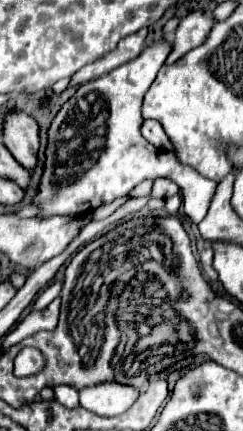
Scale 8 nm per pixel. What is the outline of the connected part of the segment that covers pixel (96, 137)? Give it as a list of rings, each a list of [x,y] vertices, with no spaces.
[[[156,36],[138,58],[122,64],[110,74],[82,84],[60,108],[48,130],[46,166],[40,192],[34,200],[36,206],[42,208],[42,216],[86,214],[130,194],[142,180],[156,178],[170,178],[180,186],[182,196],[186,196],[186,210],[192,210],[186,214],[196,224],[206,216],[218,184],[182,164],[174,152],[156,150],[140,134],[140,122],[144,122],[140,114],[142,98],[170,52],[170,40]]]

